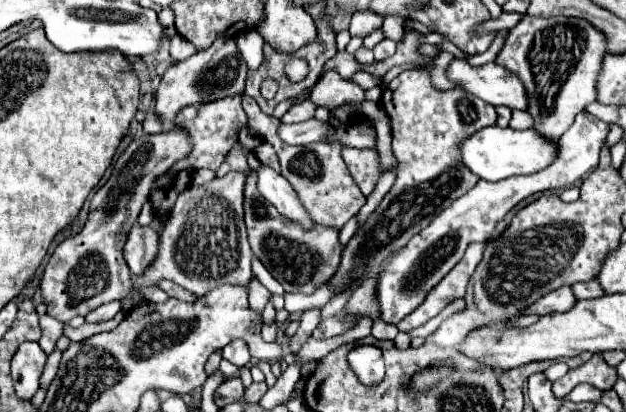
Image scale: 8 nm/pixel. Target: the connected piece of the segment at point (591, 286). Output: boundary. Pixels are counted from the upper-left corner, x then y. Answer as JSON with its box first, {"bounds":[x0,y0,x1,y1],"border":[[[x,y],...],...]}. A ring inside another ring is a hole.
{"bounds":[572,279,604,299],"border":[[[596,279],[586,281],[586,283],[574,283],[572,285],[572,291],[574,291],[574,297],[576,299],[592,299],[592,297],[604,295],[604,291],[602,291],[602,287],[598,285]]]}

